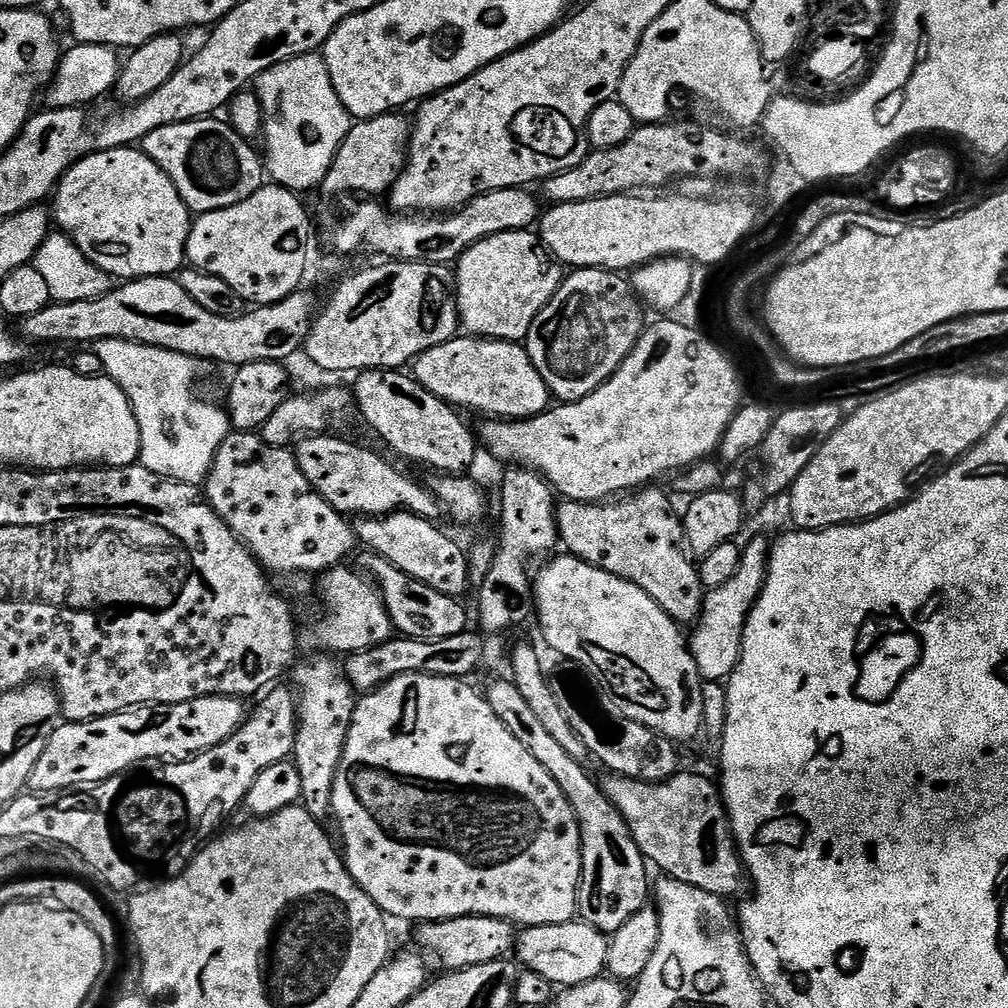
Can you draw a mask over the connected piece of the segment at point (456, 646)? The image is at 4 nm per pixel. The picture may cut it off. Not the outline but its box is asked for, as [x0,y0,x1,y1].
[344,630,485,694]

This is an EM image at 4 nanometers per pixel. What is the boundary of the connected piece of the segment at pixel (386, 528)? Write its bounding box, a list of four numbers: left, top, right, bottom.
[354,512,470,597]

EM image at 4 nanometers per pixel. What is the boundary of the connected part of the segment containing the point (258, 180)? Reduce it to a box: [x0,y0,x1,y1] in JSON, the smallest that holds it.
[142,118,266,213]

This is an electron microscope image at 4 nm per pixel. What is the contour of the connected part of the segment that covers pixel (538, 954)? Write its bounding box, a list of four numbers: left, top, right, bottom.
[514,922,609,989]

